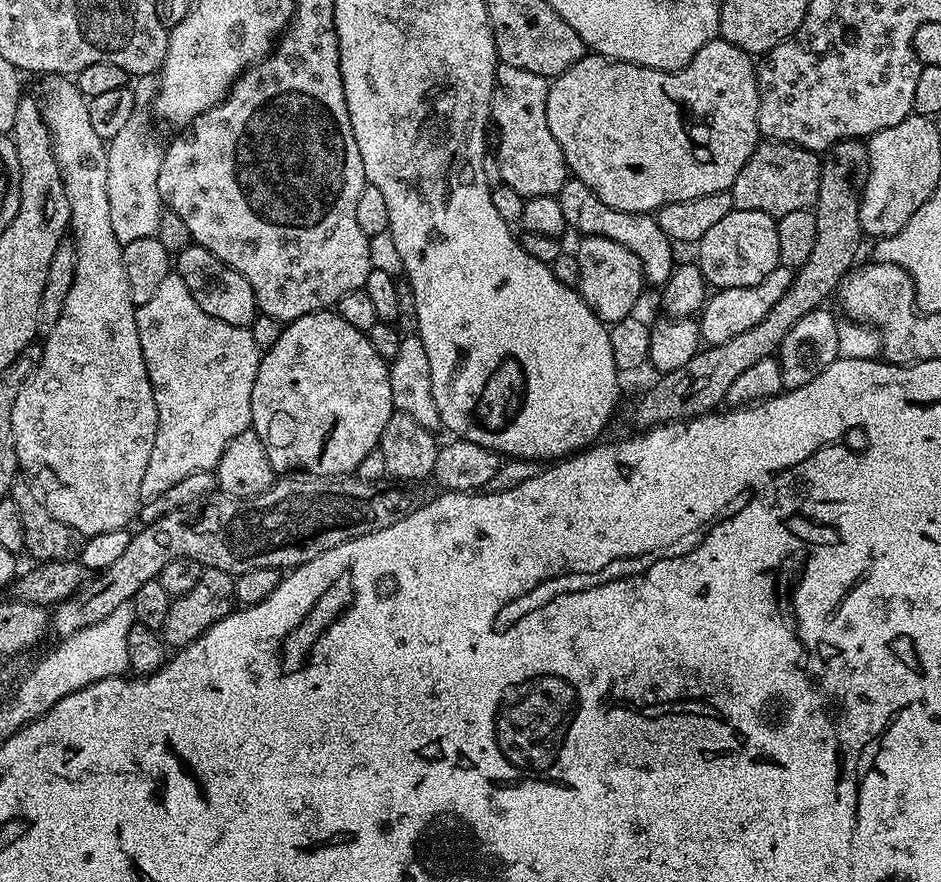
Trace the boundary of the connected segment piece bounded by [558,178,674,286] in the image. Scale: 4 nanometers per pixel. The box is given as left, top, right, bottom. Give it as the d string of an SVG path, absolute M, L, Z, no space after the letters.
M570 178L564 183L558 193L558 199L562 206L562 214L566 214L569 229L577 228L581 237L601 236L626 246L626 250L633 252L638 262L642 264L644 279L649 285L662 286L670 278L674 267L674 259L672 260L674 244L666 234L662 234L655 215L614 210L614 206L606 206L606 202L602 202L602 198L598 198L598 194L590 190L590 186L575 178Z

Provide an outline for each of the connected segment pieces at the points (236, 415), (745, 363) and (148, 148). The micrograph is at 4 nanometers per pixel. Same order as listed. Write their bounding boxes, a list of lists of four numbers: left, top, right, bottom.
[[136,274,262,498],[636,139,868,430],[106,115,165,246]]

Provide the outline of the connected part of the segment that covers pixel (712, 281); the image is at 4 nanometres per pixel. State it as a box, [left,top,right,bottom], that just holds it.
[698,207,781,289]

